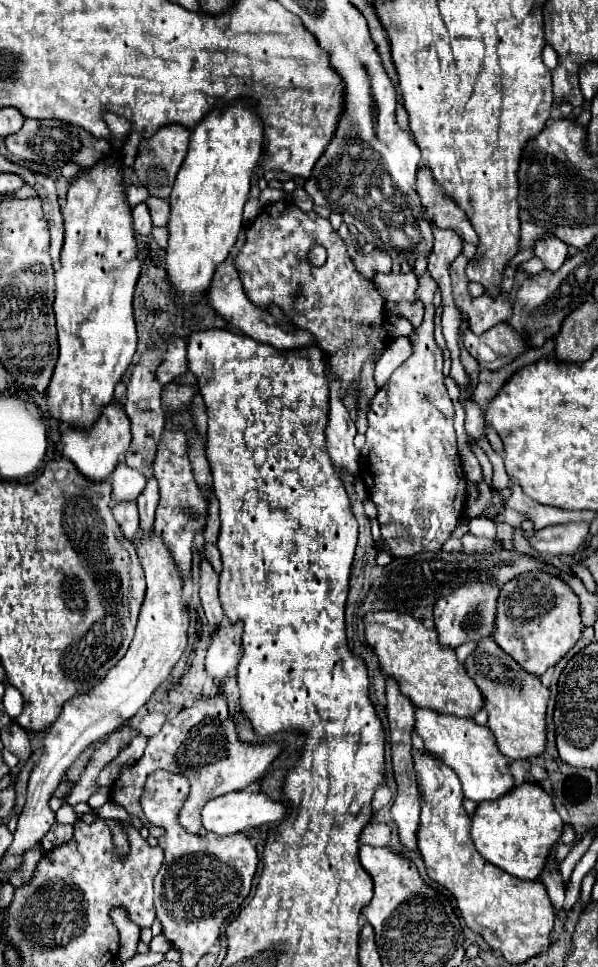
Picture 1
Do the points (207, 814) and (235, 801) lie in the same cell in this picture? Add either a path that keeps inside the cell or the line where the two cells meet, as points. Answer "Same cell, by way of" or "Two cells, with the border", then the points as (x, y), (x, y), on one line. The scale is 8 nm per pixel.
Same cell, by way of (222, 811)

